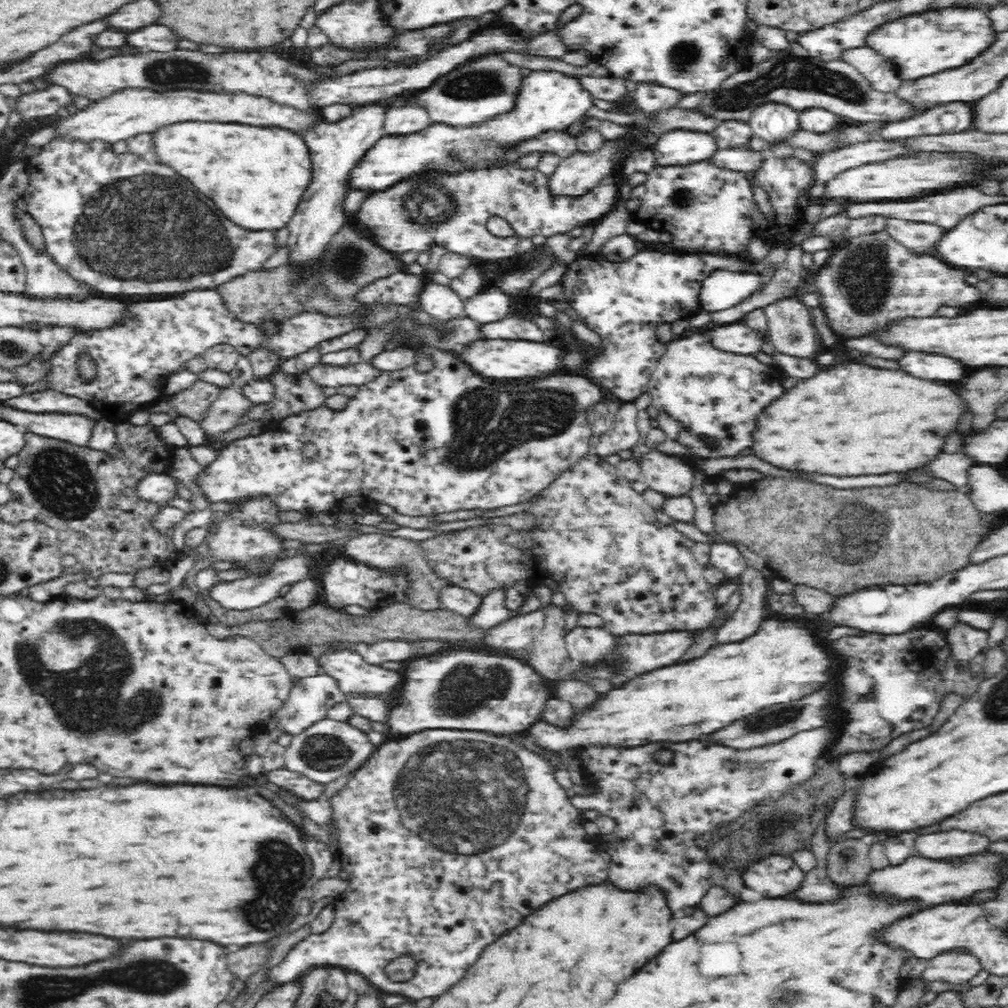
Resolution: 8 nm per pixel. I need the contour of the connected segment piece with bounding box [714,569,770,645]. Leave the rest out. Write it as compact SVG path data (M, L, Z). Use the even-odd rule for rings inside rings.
M746 569L741 574L740 584L742 602L730 619L714 634L714 642L717 645L738 642L744 640L746 636L752 636L762 622L762 614L770 590L768 578L758 569L752 569L752 572Z

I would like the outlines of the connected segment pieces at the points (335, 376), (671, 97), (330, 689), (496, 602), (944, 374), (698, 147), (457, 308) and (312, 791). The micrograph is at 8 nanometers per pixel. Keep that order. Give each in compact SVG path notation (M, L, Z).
M317 361L315 366L306 370L308 376L322 388L340 386L362 386L374 380L380 373L369 362L360 364L334 365Z
M639 82L634 91L629 93L636 109L644 112L660 112L668 108L676 108L676 104L683 97L677 90L667 86Z
M327 674L299 678L288 698L276 712L277 727L288 734L300 734L327 717L328 709L345 700L336 682Z
M494 588L483 596L482 607L474 617L469 618L469 624L482 628L494 628L510 619L510 610L506 608L506 592L509 588Z
M904 352L898 358L904 372L928 380L958 380L964 374L962 364L956 360L946 360L944 356L930 356L924 352Z
M679 129L666 132L650 148L657 166L688 166L709 159L718 149L712 133Z
M427 282L417 296L417 305L438 320L450 320L454 316L464 316L462 300L449 286Z
M285 767L279 770L270 770L266 773L267 780L280 788L293 792L306 801L318 798L323 791L324 784L311 781L306 776L293 772Z

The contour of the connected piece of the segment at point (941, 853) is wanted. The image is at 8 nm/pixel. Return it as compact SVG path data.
M948 830L924 834L916 840L916 848L926 858L960 858L966 854L978 854L990 846L990 838L970 830Z

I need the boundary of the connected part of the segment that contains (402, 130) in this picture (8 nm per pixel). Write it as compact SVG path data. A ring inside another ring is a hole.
M389 107L385 114L384 132L388 135L412 135L431 126L428 113L420 107Z

